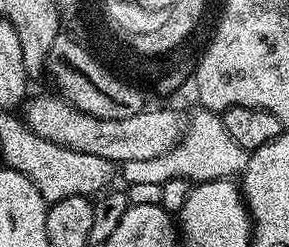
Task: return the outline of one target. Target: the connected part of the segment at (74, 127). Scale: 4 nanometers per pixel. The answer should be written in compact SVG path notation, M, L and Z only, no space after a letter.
M57 95L33 97L29 98L25 106L27 109L24 124L27 129L31 129L37 137L46 141L68 146L76 152L98 155L113 163L156 159L165 153L172 153L184 136L184 117L174 109L146 107L128 119L100 119L81 113Z

